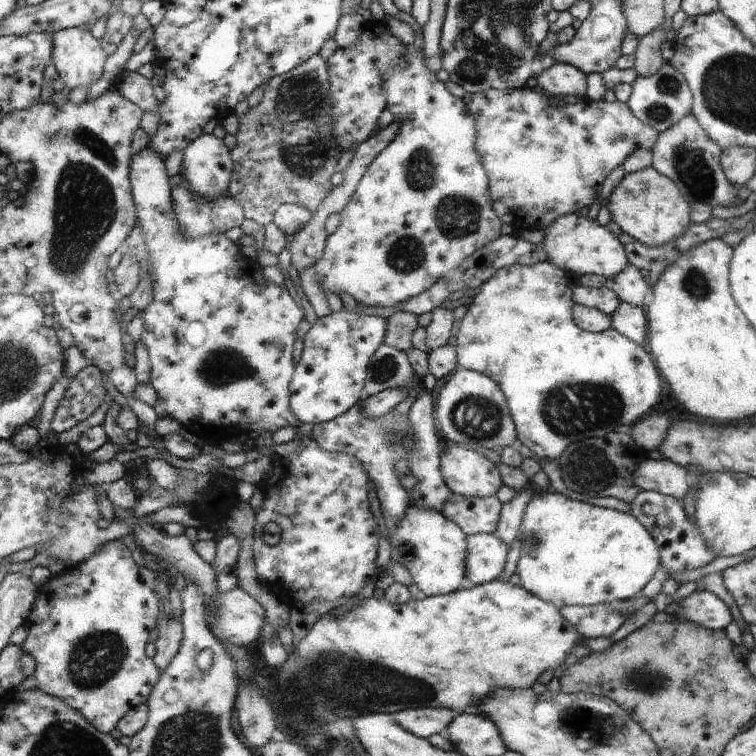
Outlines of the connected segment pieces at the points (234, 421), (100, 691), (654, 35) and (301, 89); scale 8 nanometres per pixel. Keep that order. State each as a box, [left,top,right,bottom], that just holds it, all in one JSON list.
[[130,145,305,445],[17,540,162,732],[634,27,667,75],[229,55,341,225]]

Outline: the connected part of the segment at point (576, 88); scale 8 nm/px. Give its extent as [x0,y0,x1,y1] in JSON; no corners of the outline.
[534,61,585,98]

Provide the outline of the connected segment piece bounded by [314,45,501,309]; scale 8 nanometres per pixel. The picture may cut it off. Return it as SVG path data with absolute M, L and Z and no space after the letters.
M407 45L407 52L403 56L403 64L390 68L386 72L386 82L384 90L388 109L394 113L395 118L403 117L406 123L397 138L373 161L367 174L359 183L357 192L353 195L351 202L347 204L345 210L340 212L341 226L339 230L328 236L327 248L323 256L314 264L318 281L325 292L329 291L338 296L341 292L346 292L352 296L359 307L373 307L376 309L390 309L394 306L402 305L410 298L418 297L428 291L435 283L449 276L461 267L467 257L483 245L494 241L499 234L499 219L493 212L491 200L489 200L488 178L486 169L482 166L481 159L475 150L475 124L473 119L467 114L466 102L461 97L455 97L447 88L445 83L437 80L435 73L427 66L425 55L421 50L415 50L412 45Z

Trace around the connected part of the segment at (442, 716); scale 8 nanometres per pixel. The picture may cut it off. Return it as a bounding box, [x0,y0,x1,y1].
[393,708,463,738]

